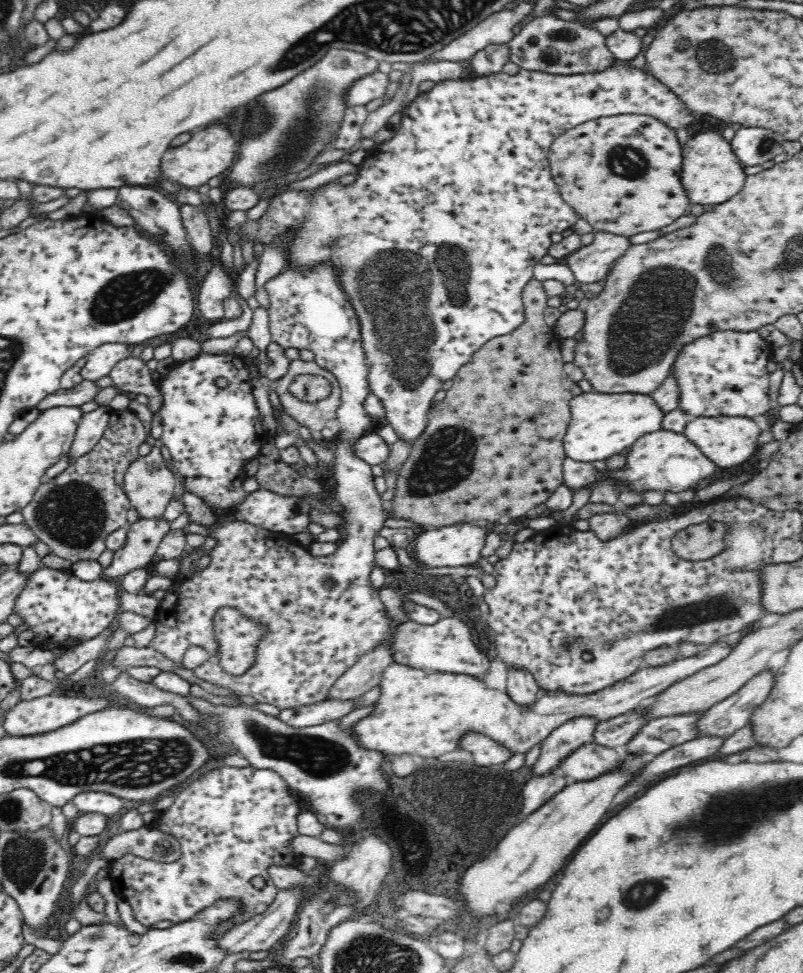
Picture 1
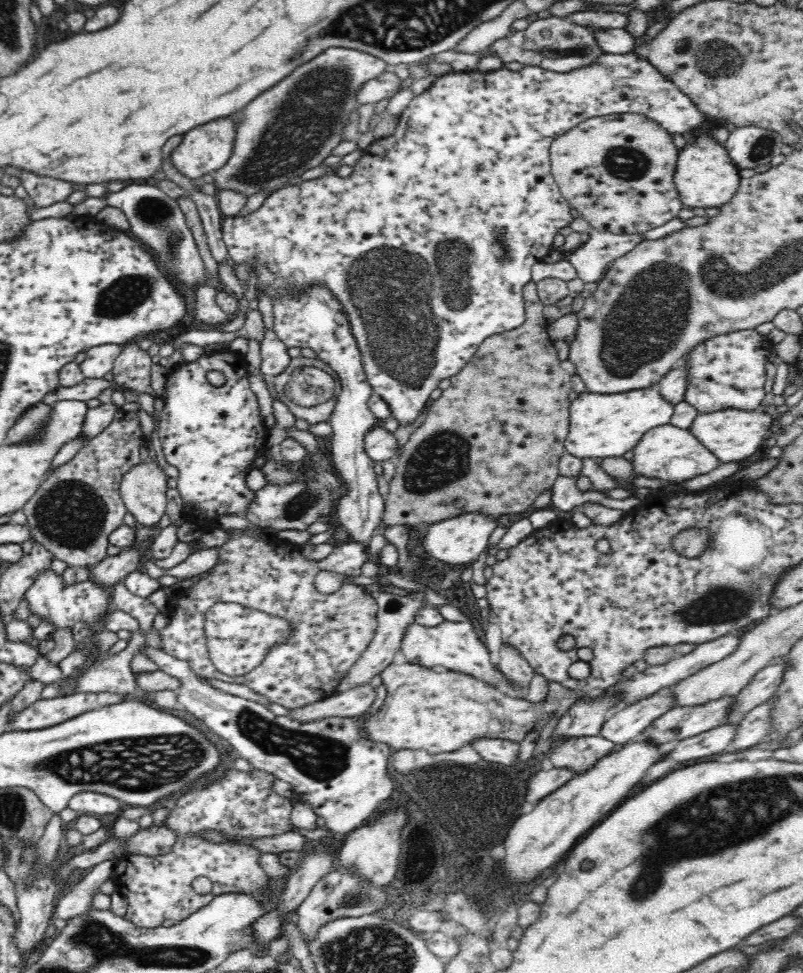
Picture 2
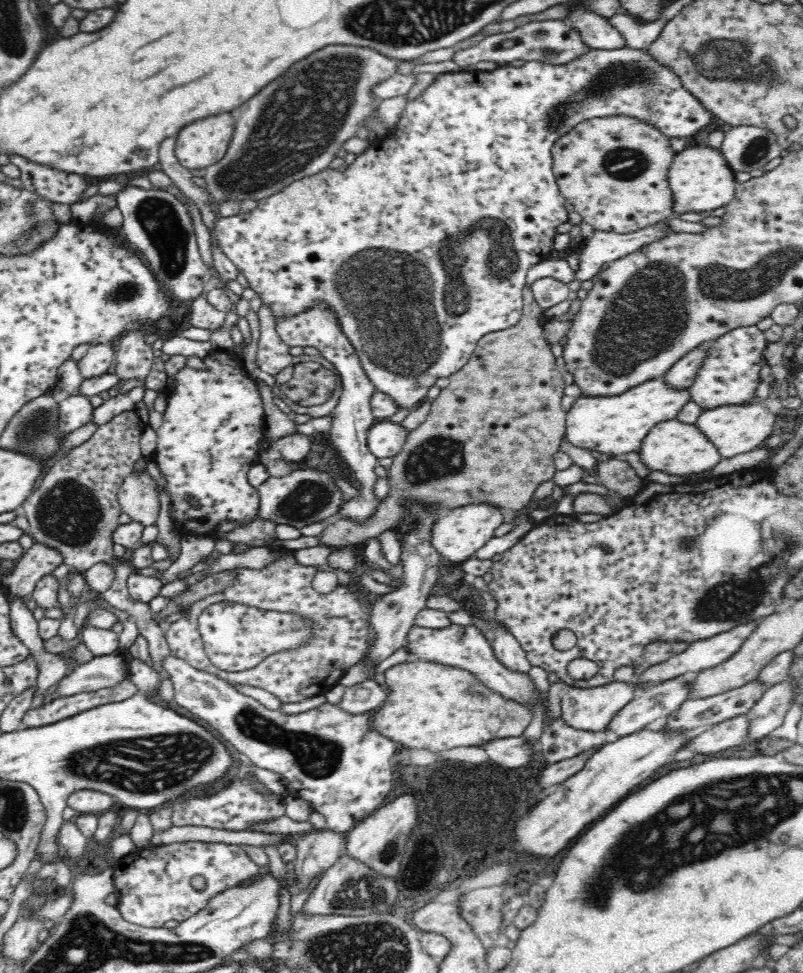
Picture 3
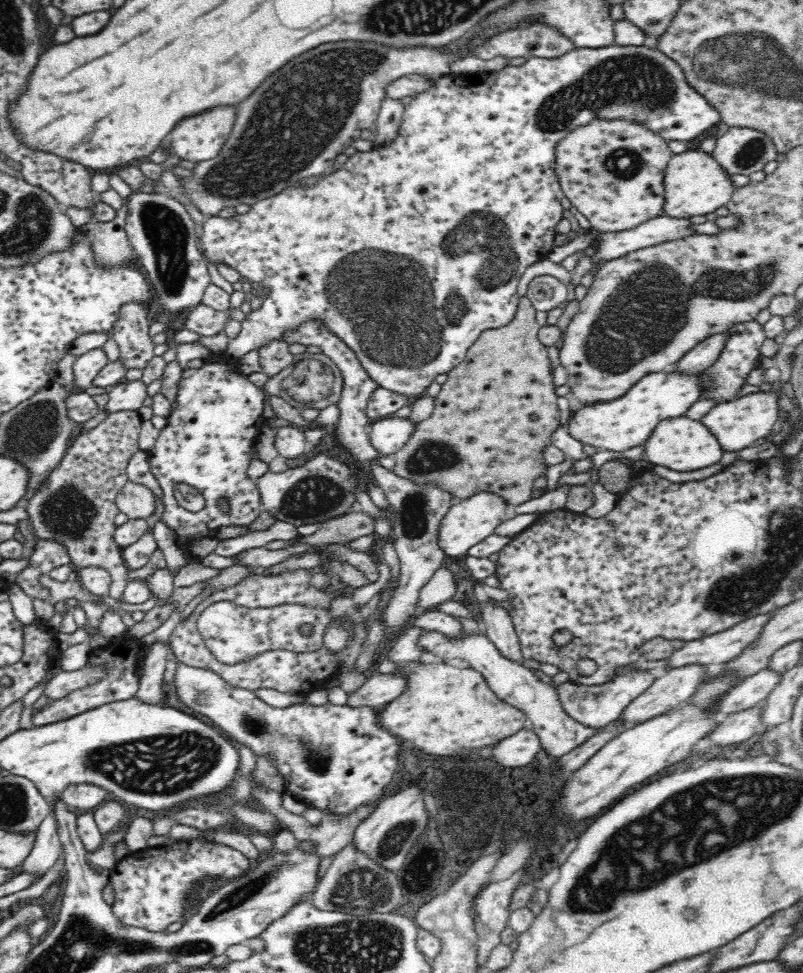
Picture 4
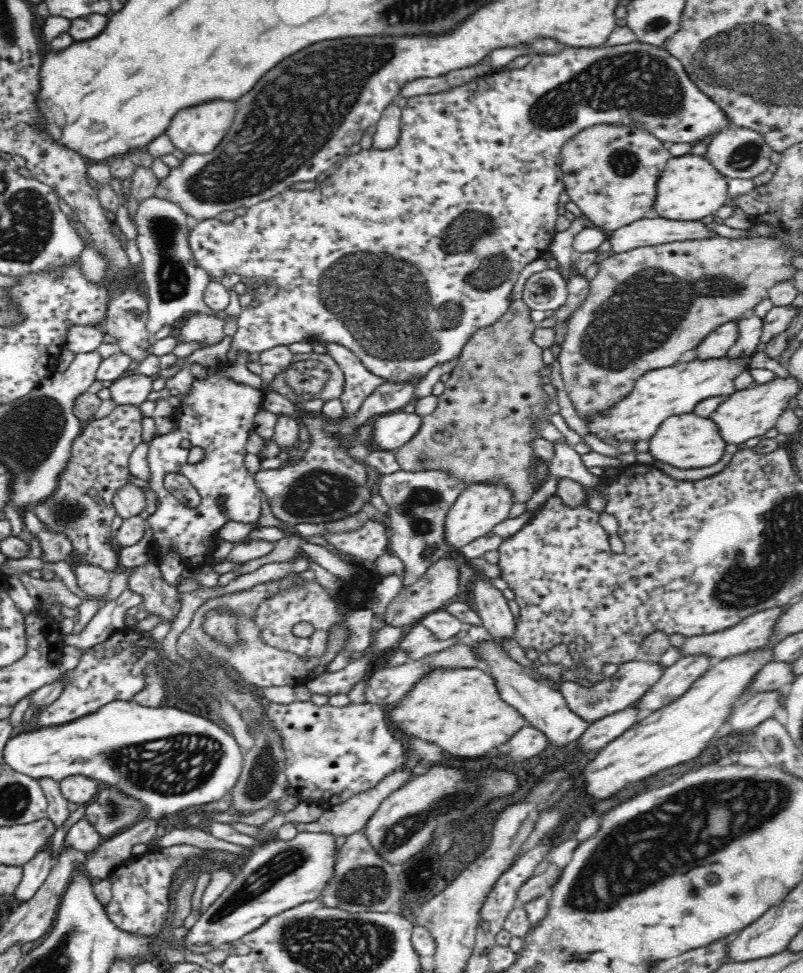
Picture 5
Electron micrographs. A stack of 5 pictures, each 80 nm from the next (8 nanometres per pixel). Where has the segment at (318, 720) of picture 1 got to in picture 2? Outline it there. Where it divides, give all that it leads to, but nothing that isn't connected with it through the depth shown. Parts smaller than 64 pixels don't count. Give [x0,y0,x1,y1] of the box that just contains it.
[288,685,376,724]

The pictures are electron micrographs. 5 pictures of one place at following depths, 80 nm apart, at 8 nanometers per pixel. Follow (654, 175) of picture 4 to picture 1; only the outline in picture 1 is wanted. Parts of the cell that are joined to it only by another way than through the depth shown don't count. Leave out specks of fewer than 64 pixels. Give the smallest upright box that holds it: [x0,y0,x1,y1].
[547,114,692,237]

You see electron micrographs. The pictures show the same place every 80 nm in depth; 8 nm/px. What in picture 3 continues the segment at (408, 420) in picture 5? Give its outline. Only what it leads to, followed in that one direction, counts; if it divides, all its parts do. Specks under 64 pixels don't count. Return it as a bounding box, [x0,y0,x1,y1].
[366,421,406,458]

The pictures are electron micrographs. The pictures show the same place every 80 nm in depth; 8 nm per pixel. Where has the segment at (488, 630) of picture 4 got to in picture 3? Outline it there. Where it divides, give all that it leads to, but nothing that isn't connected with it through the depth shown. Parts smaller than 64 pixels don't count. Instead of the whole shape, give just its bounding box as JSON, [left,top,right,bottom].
[493,624,532,675]

